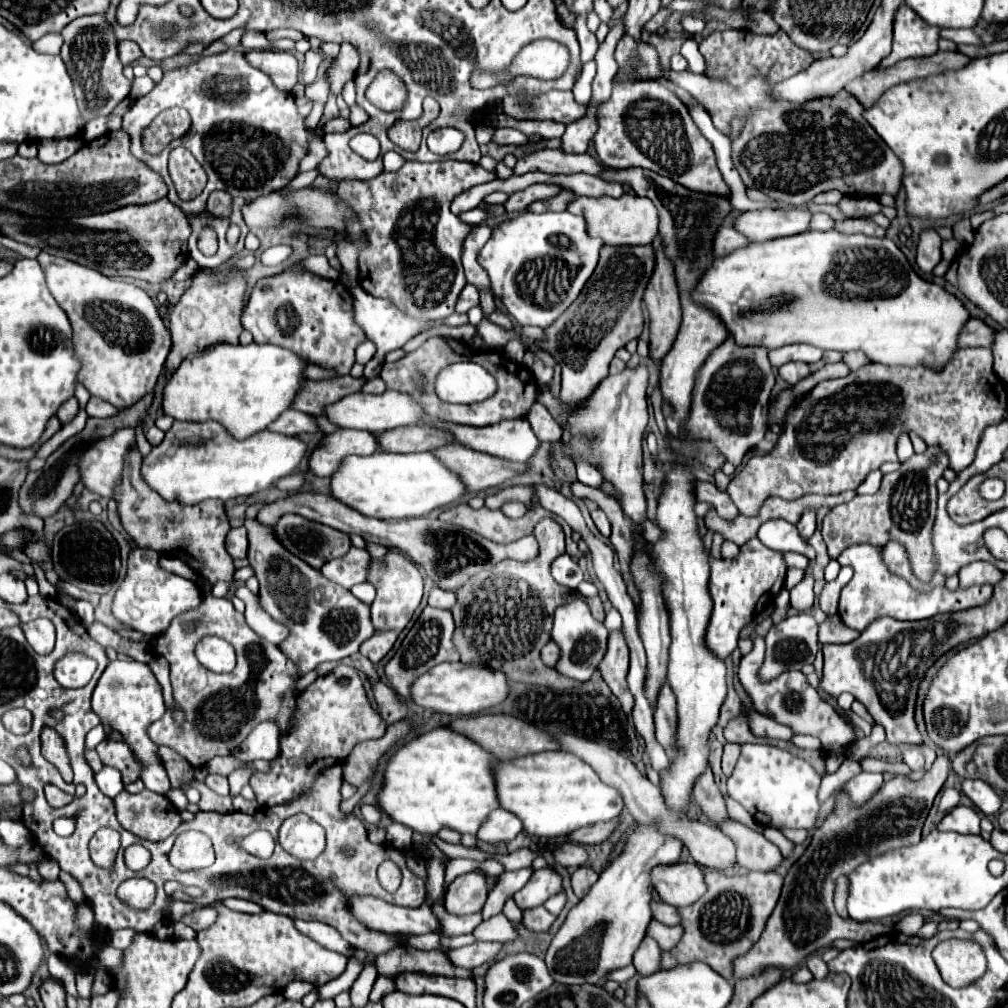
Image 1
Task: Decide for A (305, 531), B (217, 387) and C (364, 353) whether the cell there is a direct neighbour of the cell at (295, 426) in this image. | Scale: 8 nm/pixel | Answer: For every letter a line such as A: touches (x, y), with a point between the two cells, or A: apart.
A: apart
B: touches (278, 416)
C: apart

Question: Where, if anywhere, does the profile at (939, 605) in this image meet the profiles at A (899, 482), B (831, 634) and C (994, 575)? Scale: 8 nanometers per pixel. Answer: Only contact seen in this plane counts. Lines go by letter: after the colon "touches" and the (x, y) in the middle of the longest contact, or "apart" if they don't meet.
A: touches (857, 543)
B: touches (846, 624)
C: touches (977, 585)

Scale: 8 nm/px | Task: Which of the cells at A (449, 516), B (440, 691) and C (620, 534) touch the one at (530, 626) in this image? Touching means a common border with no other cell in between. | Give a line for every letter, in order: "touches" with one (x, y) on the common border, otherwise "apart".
A: touches (558, 525)
B: touches (487, 666)
C: apart

